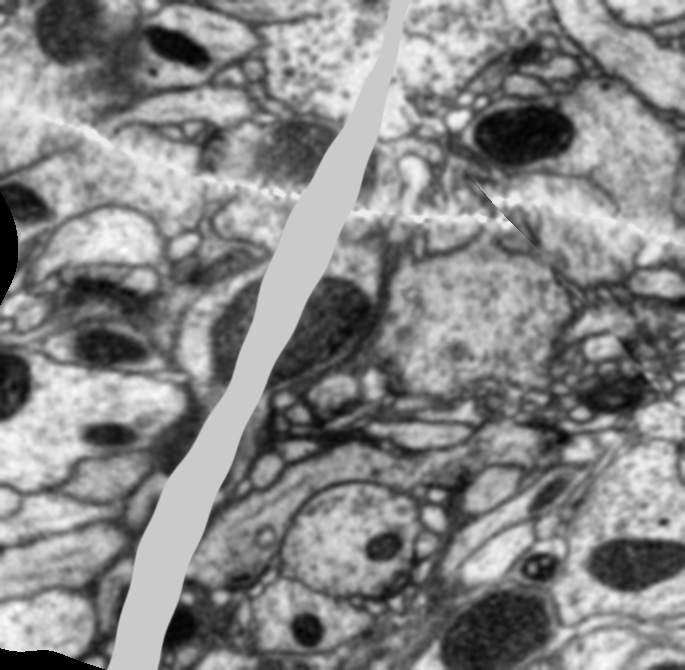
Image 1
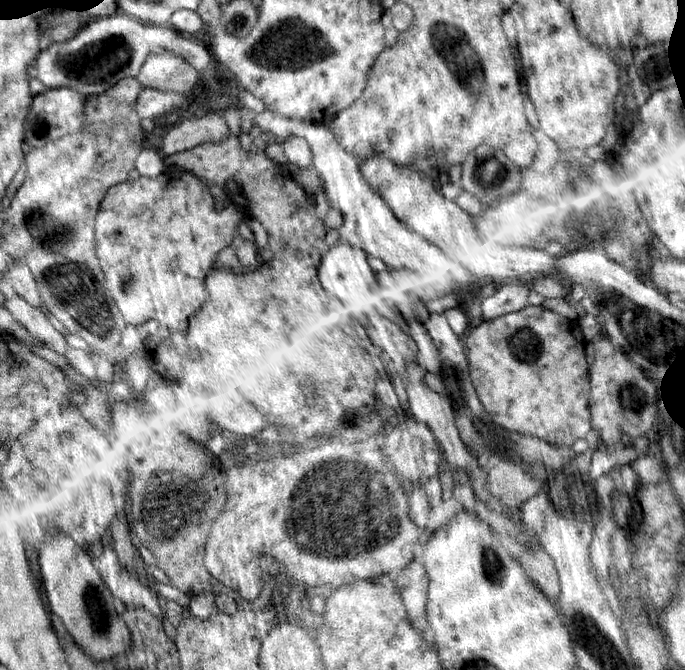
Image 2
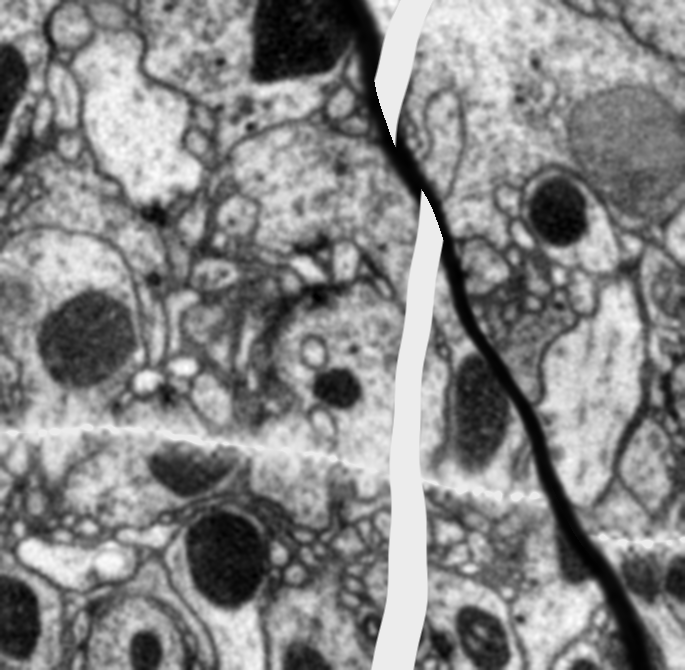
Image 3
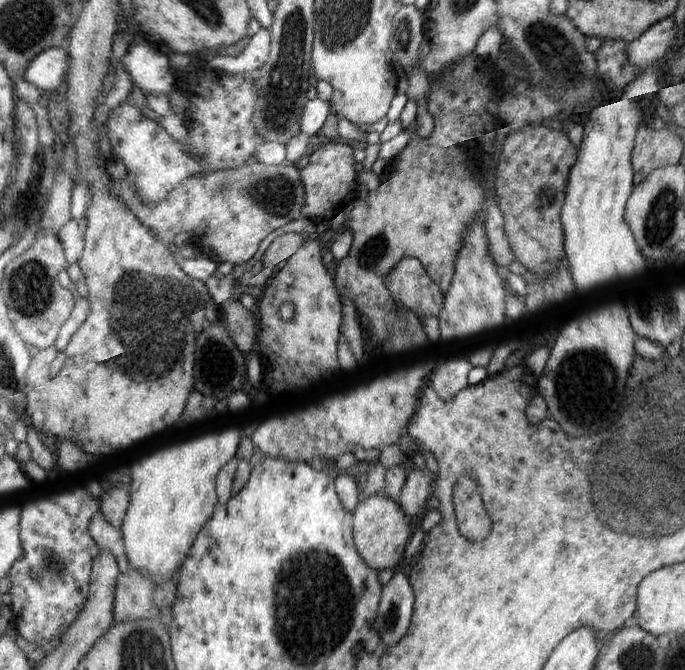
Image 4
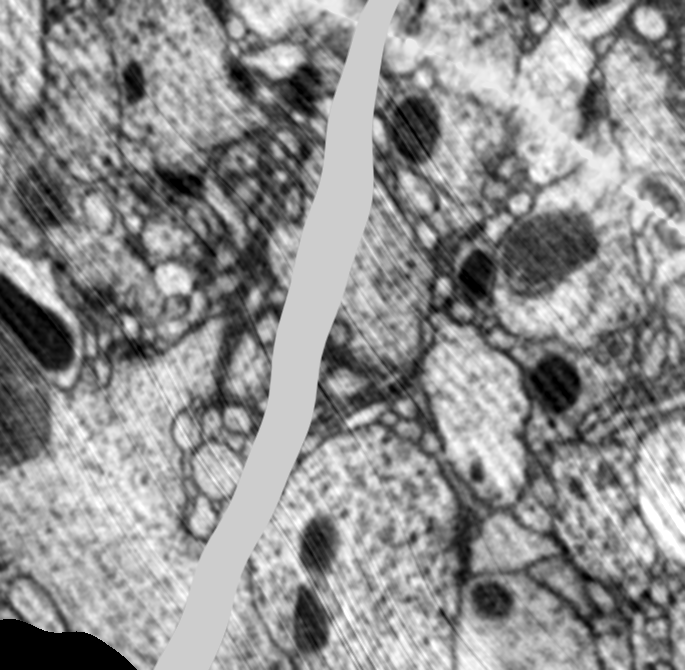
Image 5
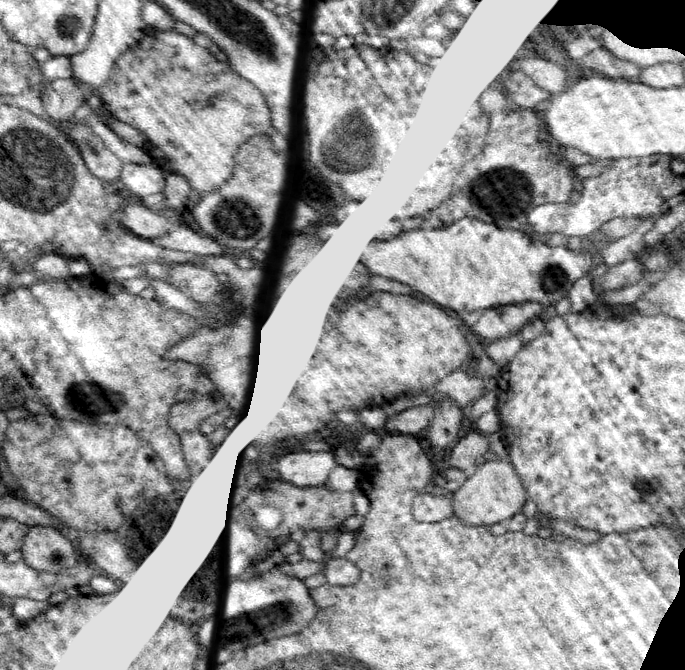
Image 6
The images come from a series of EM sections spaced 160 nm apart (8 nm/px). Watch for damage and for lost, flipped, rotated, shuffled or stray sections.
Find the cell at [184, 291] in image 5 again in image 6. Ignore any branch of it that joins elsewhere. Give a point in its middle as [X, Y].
[303, 468]

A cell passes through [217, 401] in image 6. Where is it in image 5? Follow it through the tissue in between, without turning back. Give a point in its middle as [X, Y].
[138, 159]

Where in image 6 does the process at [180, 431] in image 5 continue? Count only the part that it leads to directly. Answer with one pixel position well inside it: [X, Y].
[428, 507]

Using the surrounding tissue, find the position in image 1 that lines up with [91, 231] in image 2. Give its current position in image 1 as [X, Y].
[596, 178]

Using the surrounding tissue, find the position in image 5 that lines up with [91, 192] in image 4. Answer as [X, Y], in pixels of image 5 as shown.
[596, 121]

